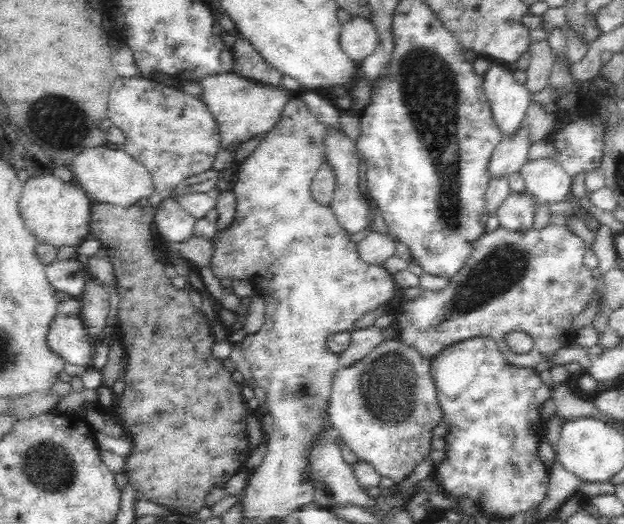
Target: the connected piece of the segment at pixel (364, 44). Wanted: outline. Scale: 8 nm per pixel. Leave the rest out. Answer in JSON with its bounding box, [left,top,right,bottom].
[339,16,379,62]

